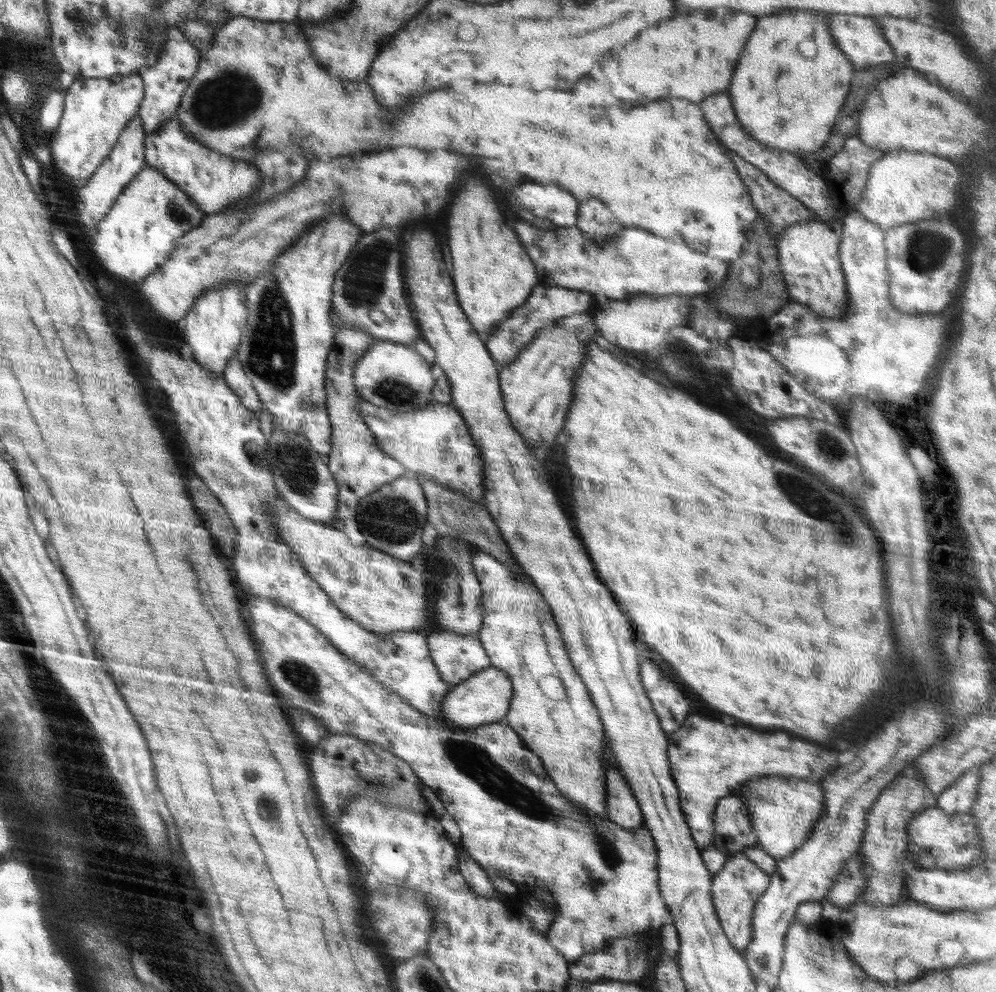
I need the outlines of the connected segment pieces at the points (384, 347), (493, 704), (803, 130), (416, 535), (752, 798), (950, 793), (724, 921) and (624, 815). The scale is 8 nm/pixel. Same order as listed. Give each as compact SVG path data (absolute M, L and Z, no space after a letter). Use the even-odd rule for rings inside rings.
M374 339L364 356L358 359L352 382L361 398L390 413L410 413L426 407L432 401L434 389L430 364L404 343L384 339Z
M488 667L480 672L475 672L464 682L453 685L441 704L441 712L444 718L440 721L449 728L470 730L474 727L503 721L508 712L512 698L512 681L509 676L499 668Z
M797 10L782 11L782 13L776 13L768 16L760 17L758 24L756 24L756 30L752 32L746 48L740 55L739 61L737 62L736 68L733 72L733 77L726 94L730 97L732 108L736 113L741 129L748 135L751 136L760 145L772 149L780 149L791 153L804 153L807 155L815 155L818 151L822 150L824 141L828 138L834 123L837 122L838 113L845 108L845 96L850 90L850 81L852 80L853 74L855 73L854 67L848 57L837 47L833 36L829 31L827 25L828 13L816 10Z
M404 474L392 483L384 484L359 500L352 518L356 520L358 531L365 536L366 544L403 561L413 561L424 548L422 528L427 522L427 500L416 479Z
M769 775L766 778L753 778L743 782L734 792L738 795L743 803L747 806L749 819L752 823L752 830L756 833L758 846L775 860L782 860L786 856L790 856L792 852L802 847L806 839L814 831L816 823L823 817L825 813L825 798L823 788L819 781L808 781L806 779L796 779L794 777L782 777L778 775Z
M978 768L966 771L956 782L936 796L936 804L947 816L969 812L977 797L980 773Z
M742 853L728 856L724 867L712 878L711 894L719 923L736 950L746 950L753 937L752 917L756 902L764 895L771 876Z
M616 760L605 772L607 818L624 831L638 830L644 825L638 801L633 795L627 780L618 769Z

